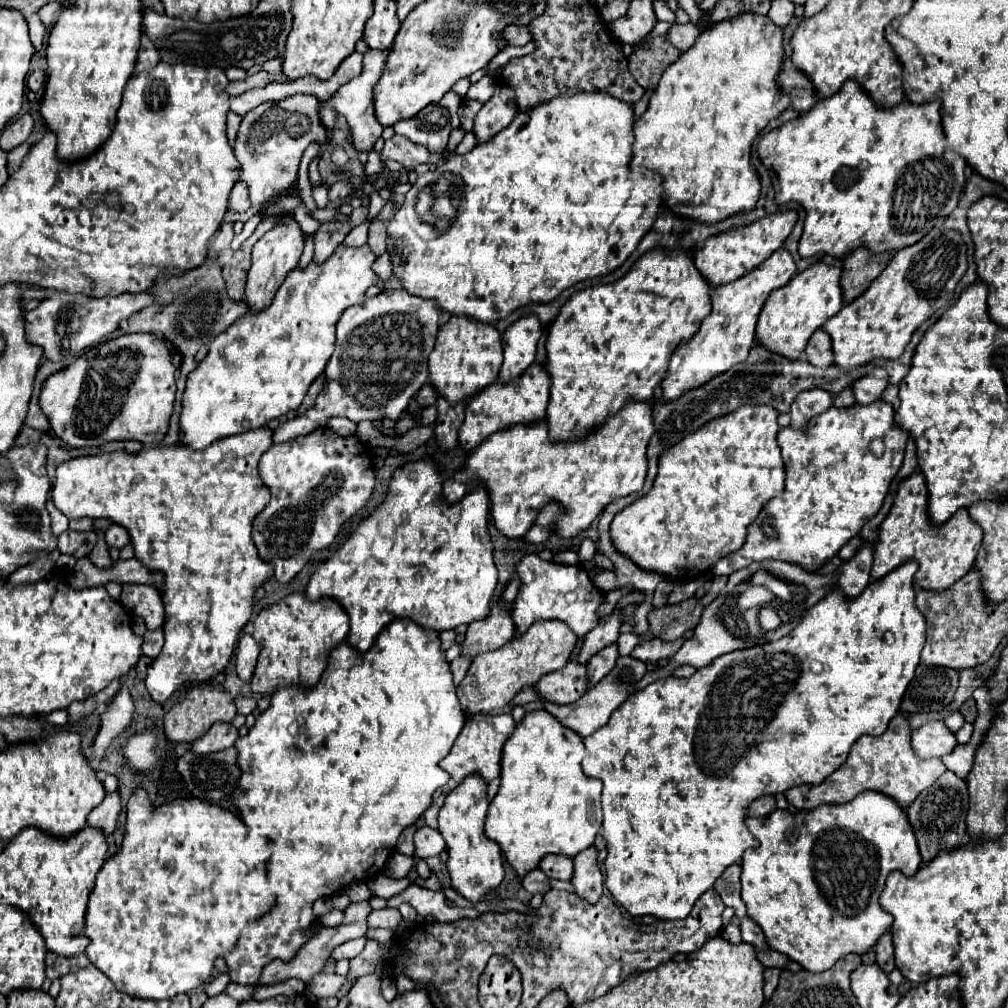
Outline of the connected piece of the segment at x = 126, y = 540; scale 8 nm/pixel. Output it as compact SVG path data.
M111 525L105 533L105 541L109 547L117 547L123 549L125 545L131 543L131 535L127 533L127 529L123 529L121 525Z

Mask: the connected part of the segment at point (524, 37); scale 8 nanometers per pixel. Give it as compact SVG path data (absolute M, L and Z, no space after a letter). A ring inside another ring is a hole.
M511 25L503 31L503 39L509 43L509 45L527 45L531 41L531 33L527 27L519 27L519 25Z

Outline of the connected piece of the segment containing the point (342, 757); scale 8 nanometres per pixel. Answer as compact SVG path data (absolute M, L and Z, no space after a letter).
M395 619L391 621L375 639L373 647L369 651L359 653L355 647L351 647L347 641L343 641L341 645L337 645L335 649L331 649L329 659L327 659L327 667L321 675L321 679L315 683L315 687L283 687L277 689L271 695L271 705L267 711L263 711L255 725L249 729L249 733L245 737L239 737L235 741L235 747L239 751L239 767L243 771L237 789L231 793L233 803L239 807L243 821L251 827L251 829L259 829L261 835L269 837L275 843L275 853L271 857L271 863L279 867L279 891L277 891L277 903L275 907L261 919L251 921L243 931L241 937L235 945L235 949L225 957L227 965L229 965L229 975L235 975L237 983L243 985L253 985L259 981L261 969L273 961L273 959L291 959L295 955L295 951L307 941L307 937L303 935L303 931L315 923L315 915L311 911L313 901L319 897L329 897L337 891L341 891L347 883L353 881L369 881L373 877L377 877L381 873L381 869L385 869L385 863L389 859L389 855L395 849L397 837L401 835L401 831L415 823L421 813L431 805L431 795L439 789L445 787L449 781L449 775L439 767L439 761L443 757L447 757L447 753L453 747L453 741L457 739L459 731L463 729L463 721L465 721L465 713L461 711L461 705L457 701L455 695L455 685L453 685L453 677L451 677L451 669L449 669L449 661L445 659L445 651L441 649L441 639L439 633L431 631L431 629L423 629L421 625L415 625L415 621L411 619Z

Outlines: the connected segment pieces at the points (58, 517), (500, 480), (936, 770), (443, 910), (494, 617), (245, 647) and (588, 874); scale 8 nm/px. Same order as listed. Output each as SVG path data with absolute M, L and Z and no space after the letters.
M51 499L47 503L47 507L49 507L49 513L51 513L51 531L53 531L55 537L59 537L63 531L67 531L69 519L63 517L63 513L59 513L59 509L55 509L55 503Z
M627 401L619 409L619 413L611 415L603 425L595 427L589 435L571 441L551 441L547 419L527 425L511 425L487 437L473 451L473 455L467 459L465 471L445 483L443 495L447 497L447 501L455 503L467 493L467 489L483 483L489 489L493 523L507 537L523 537L535 523L539 509L547 501L559 501L567 511L555 525L555 533L561 537L575 537L579 535L579 531L585 531L613 499L641 491L647 475L647 441L651 441L651 433L655 433L653 429L653 407L649 401Z
M897 713L889 721L889 727L885 733L881 733L877 737L873 737L873 735L859 737L853 743L847 761L835 773L831 773L823 783L791 787L785 793L787 801L791 805L795 805L797 809L809 811L823 803L847 803L861 791L873 789L873 791L881 791L881 793L893 797L903 809L907 809L909 803L915 801L915 797L923 789L933 785L945 773L945 765L941 763L941 759L921 759L915 755L915 751L911 747L911 731L913 729L909 725L909 719L903 713Z
M411 883L403 893L387 899L387 907L399 907L403 901L407 901L415 907L419 923L453 923L453 921L463 919L463 917L477 917L483 911L499 911L499 909L487 909L481 903L477 903L471 909L449 907L443 891L423 889L415 883Z
M501 599L483 621L471 623L467 629L467 637L463 641L461 655L475 657L485 651L495 651L507 641L511 641L513 635L517 633L511 611L513 609L507 607L505 601Z
M249 633L243 635L237 645L237 675L239 675L239 679L251 681L251 677L255 673L257 657L259 657L259 645L255 643L255 639Z
M591 845L589 849L581 851L573 859L573 863L575 863L575 871L571 885L575 887L579 899L593 905L603 895L603 873L597 863L597 849Z

